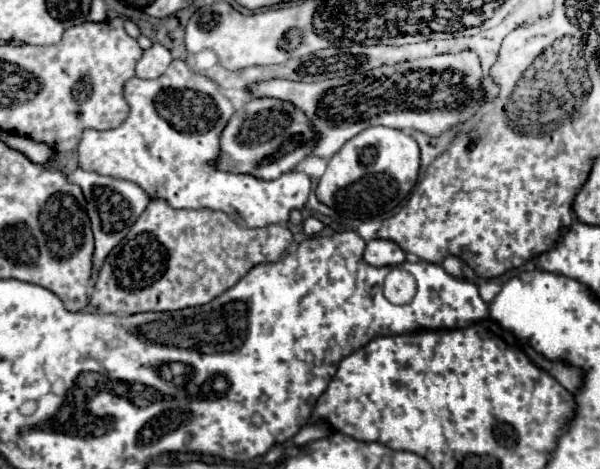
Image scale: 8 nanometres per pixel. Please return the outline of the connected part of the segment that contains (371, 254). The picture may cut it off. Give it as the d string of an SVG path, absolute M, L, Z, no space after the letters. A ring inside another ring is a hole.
M372 239L366 243L364 259L366 259L366 263L370 263L374 267L392 267L392 265L404 263L406 253L394 241Z

